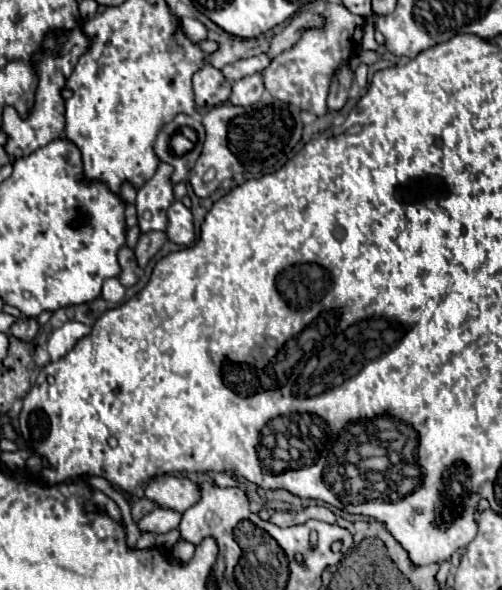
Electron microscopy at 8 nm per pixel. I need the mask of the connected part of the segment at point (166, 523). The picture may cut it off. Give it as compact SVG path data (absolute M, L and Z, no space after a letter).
M160 506L155 507L150 514L142 516L138 522L138 528L142 532L154 532L154 534L164 534L170 532L172 528L178 528L182 520L182 514L176 510L166 510Z

